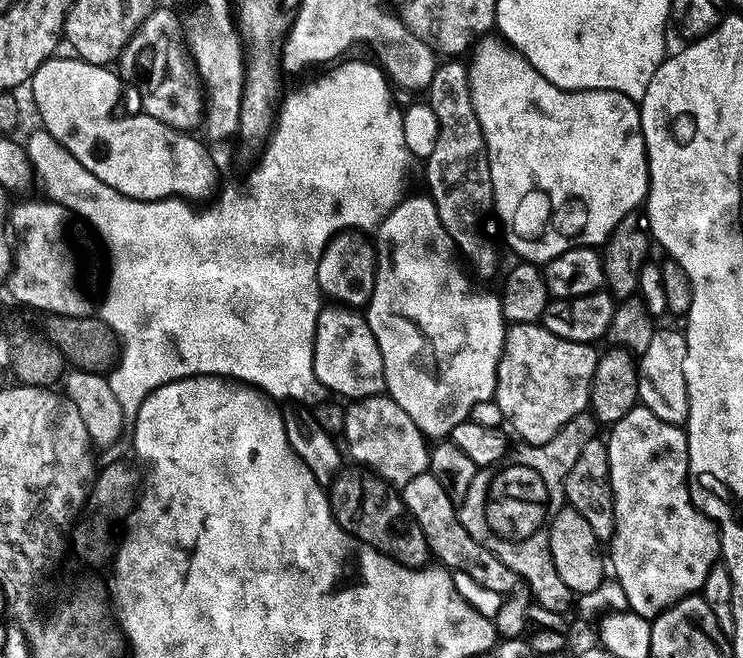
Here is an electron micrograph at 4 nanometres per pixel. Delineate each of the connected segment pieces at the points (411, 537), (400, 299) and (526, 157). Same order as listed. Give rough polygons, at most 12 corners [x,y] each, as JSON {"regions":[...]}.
{"regions":[[[364,466],[330,481],[332,517],[408,568],[430,553],[403,495]],[[431,197],[376,229],[385,391],[440,440],[496,394],[506,321]],[[477,39],[470,98],[521,261],[648,194],[640,105]]]}

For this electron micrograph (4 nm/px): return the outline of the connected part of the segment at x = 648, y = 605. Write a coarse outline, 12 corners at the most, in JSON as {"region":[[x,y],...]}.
{"region":[[643,406],[606,436],[610,568],[655,618],[699,593],[720,530],[688,434]]}

